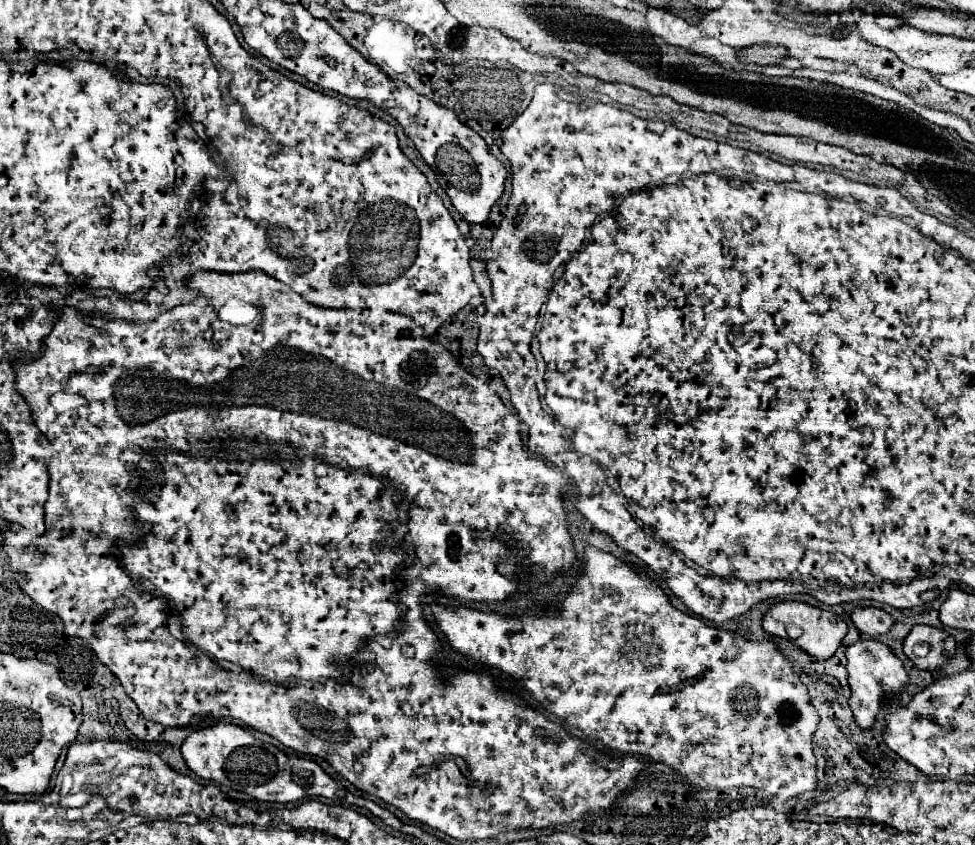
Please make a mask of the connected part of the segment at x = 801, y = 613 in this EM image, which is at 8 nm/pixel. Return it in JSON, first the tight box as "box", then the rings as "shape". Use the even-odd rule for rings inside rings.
{"box":[764,601,848,659],"shape":[[[784,601],[784,603],[776,603],[768,609],[768,613],[764,615],[764,631],[768,635],[774,635],[774,637],[780,637],[780,639],[790,639],[796,647],[800,647],[802,651],[810,653],[812,657],[816,659],[828,659],[830,655],[836,653],[838,645],[842,643],[844,635],[848,633],[848,627],[846,623],[842,621],[842,617],[830,613],[830,611],[824,611],[820,607],[812,607],[808,603],[800,603],[800,601]],[[788,623],[794,623],[802,629],[802,635],[798,639],[790,639],[788,633],[786,633],[786,625]]]}

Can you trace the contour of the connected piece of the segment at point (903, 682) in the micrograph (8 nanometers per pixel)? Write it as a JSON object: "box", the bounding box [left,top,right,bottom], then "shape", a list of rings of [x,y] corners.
{"box":[846,641,908,729],"shape":[[[858,641],[846,649],[848,657],[848,683],[852,689],[850,707],[854,713],[856,723],[862,729],[872,729],[878,711],[882,709],[882,703],[890,693],[898,693],[908,685],[908,673],[902,665],[902,661],[880,641]]]}

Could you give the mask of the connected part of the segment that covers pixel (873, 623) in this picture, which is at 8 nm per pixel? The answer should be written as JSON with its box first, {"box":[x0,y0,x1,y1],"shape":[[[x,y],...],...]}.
{"box":[852,607,894,637],"shape":[[[858,607],[852,613],[852,621],[862,633],[866,633],[870,637],[888,633],[890,627],[894,625],[894,619],[886,611],[876,609],[876,607]]]}

